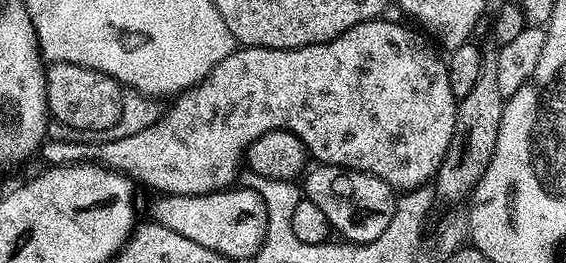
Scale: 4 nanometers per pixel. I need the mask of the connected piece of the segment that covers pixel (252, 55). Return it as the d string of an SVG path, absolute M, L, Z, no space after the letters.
M383 17L364 21L354 25L354 29L346 29L338 37L334 37L325 43L318 45L306 45L294 49L266 49L265 47L246 47L233 51L232 55L220 62L212 70L211 74L195 88L185 92L172 108L163 112L159 123L155 123L150 129L144 129L142 133L136 133L130 137L121 139L101 138L101 143L79 143L79 138L52 139L40 147L39 157L45 159L48 167L73 167L76 164L95 164L97 167L105 167L110 171L117 171L133 184L144 187L153 187L153 192L165 195L209 195L211 191L223 191L231 188L236 179L236 170L242 167L248 147L262 133L267 131L289 131L294 133L302 141L309 156L317 164L329 167L349 167L355 171L365 171L382 181L386 181L397 192L412 191L416 187L423 187L435 176L436 170L442 165L446 157L446 149L450 145L450 137L454 137L454 121L456 120L457 100L454 93L450 93L450 77L448 76L448 65L443 58L436 56L437 48L419 30L411 31L404 23L392 23Z

